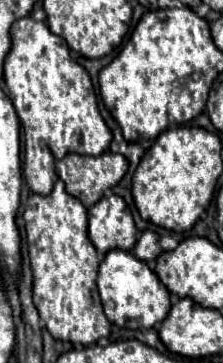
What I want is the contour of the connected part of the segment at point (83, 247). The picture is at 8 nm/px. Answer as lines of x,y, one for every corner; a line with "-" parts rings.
57,181
51,195
27,199
23,217
33,271
33,303
51,337
81,345
95,345
101,337
109,337
111,323
101,309
95,285
99,259
87,237
87,209
65,193
63,181

